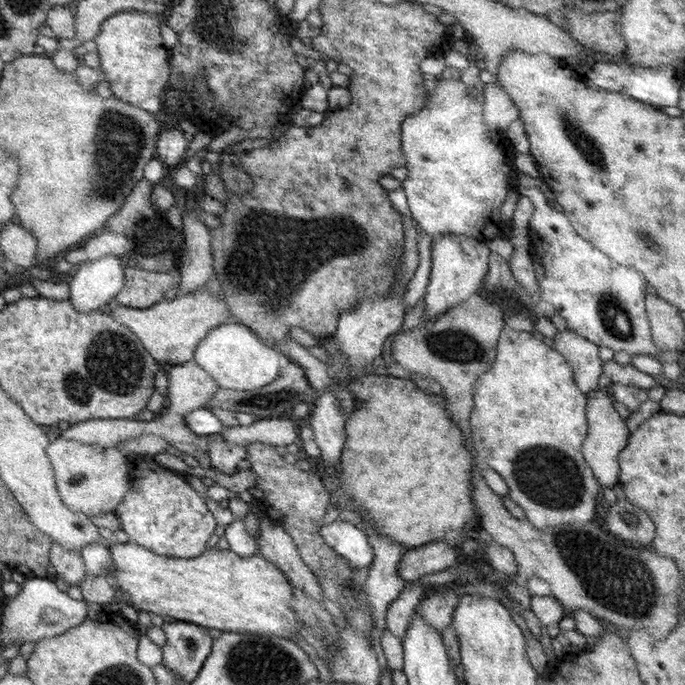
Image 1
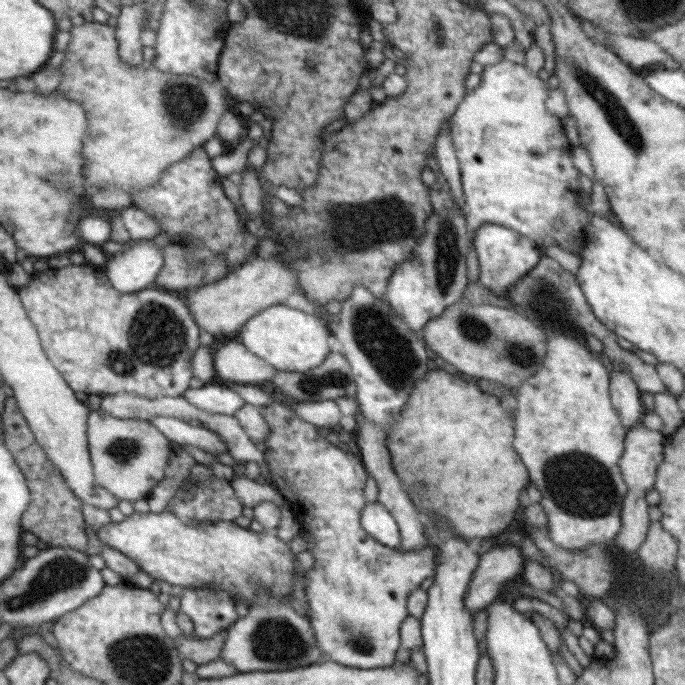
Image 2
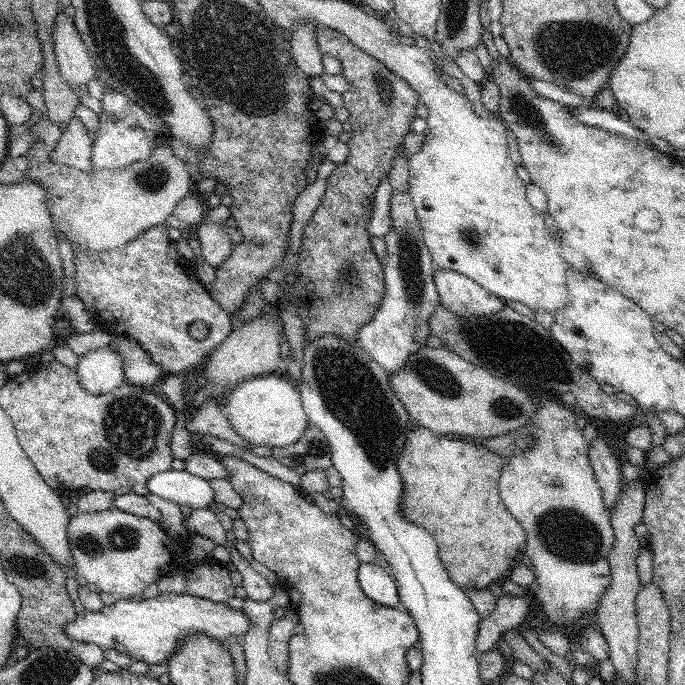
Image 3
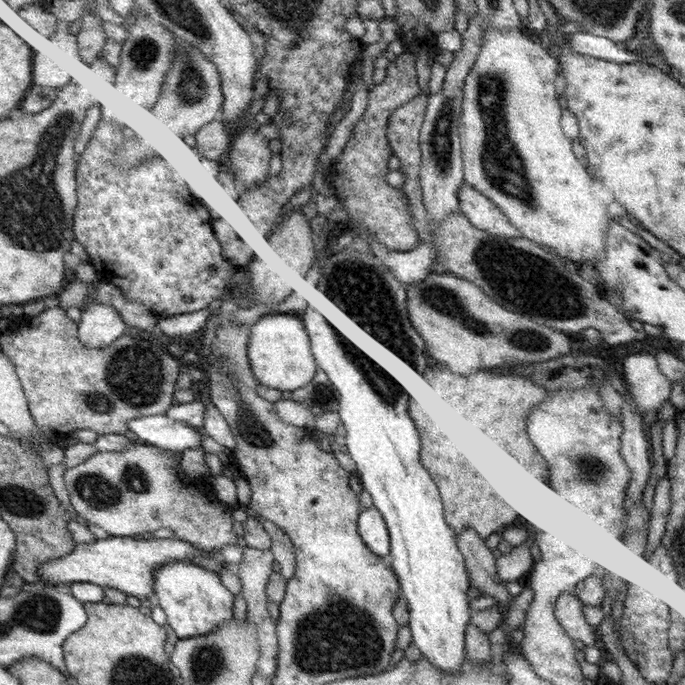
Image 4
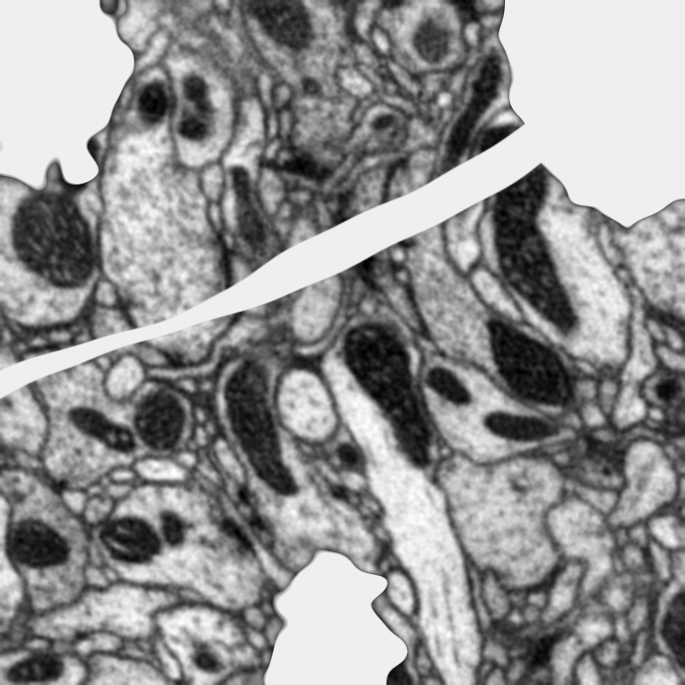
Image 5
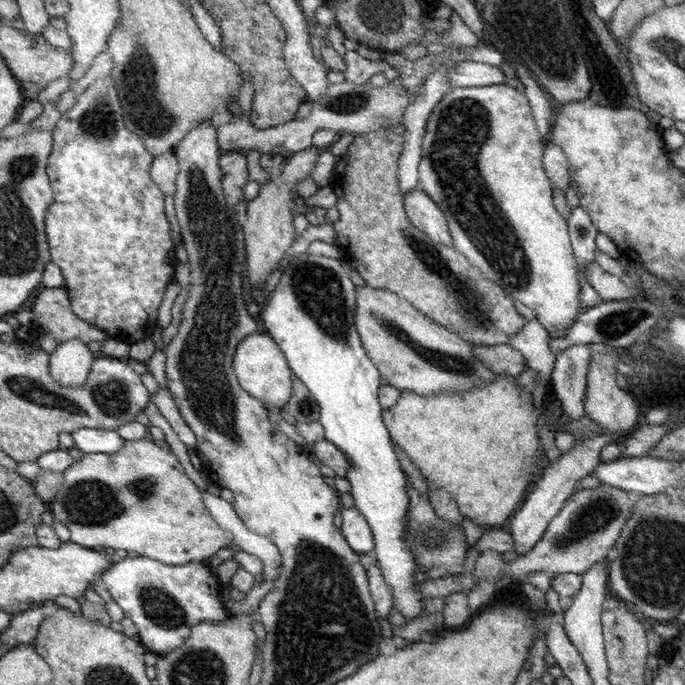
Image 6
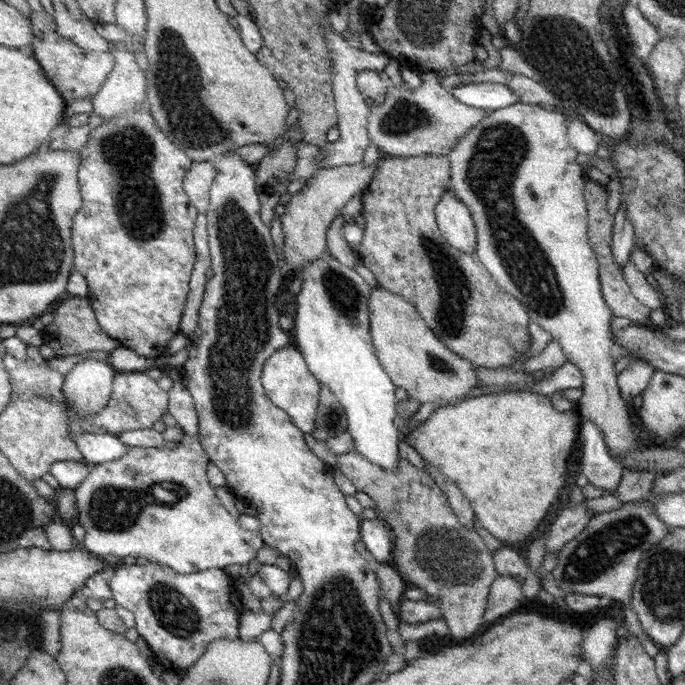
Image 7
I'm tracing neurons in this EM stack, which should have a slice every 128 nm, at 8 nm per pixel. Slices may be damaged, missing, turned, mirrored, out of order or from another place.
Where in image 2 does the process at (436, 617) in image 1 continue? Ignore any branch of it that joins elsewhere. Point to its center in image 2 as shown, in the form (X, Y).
(499, 567)

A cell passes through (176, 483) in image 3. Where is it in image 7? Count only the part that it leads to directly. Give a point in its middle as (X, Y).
(98, 448)

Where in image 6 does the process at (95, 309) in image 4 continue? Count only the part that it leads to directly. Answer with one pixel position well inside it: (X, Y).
(70, 362)

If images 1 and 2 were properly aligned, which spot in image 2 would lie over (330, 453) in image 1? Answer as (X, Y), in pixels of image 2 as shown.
(366, 441)

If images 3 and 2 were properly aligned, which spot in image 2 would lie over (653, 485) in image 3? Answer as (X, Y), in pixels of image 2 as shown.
(668, 446)

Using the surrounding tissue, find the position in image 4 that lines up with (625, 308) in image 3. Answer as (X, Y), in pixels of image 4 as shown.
(651, 249)

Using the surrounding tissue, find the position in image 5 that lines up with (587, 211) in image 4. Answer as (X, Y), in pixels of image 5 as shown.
(607, 307)

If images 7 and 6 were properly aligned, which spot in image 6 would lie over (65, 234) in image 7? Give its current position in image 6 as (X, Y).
(36, 228)

